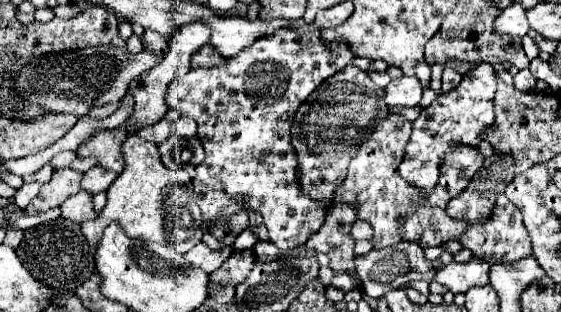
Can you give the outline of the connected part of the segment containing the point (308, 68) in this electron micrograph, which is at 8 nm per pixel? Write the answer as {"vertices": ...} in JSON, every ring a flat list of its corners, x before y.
{"vertices":[[296,20,290,22,290,28,274,32,274,36,262,36,262,40,256,40,240,54,226,58,220,66,194,68,184,78,170,82,166,96,168,106,178,108,182,114,188,114,198,122,198,138,205,156,212,158,212,161,205,160,206,164,203,162,198,167,206,170,207,179,209,174,212,177,211,187,216,198,212,204,215,203,216,211,235,203,235,199,244,206,248,216,253,210,262,214,270,232,270,242,282,250,302,246,312,234,318,232,326,220,326,208,322,208,322,204,314,202,310,196,302,196,298,188,298,156,294,156,294,146,290,144,290,128,294,124,294,112,306,100,306,96,310,96,310,92,314,92,322,80,352,64,356,56,358,54,352,50,348,40,324,40,322,28,318,28,314,22,304,24,302,20]]}

